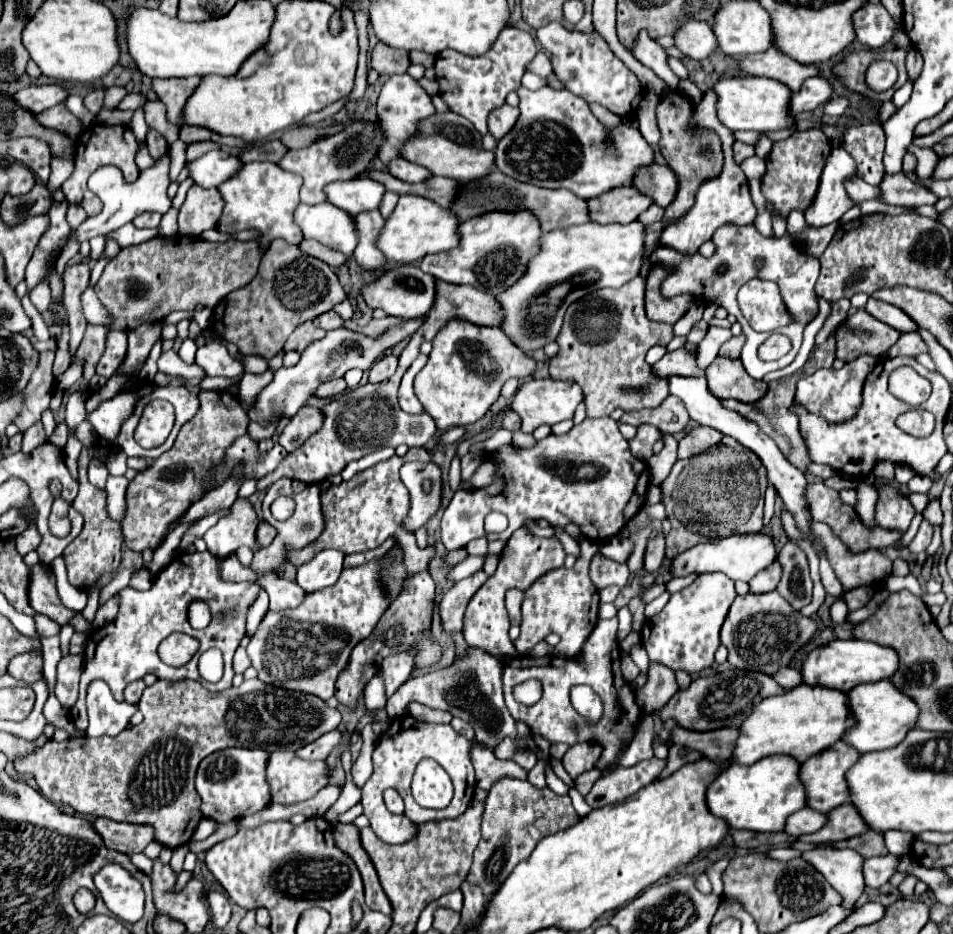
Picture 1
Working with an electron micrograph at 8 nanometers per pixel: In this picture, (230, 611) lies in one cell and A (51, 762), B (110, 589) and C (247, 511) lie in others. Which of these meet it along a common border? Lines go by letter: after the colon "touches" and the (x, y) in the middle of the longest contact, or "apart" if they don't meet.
A: touches (196, 681)
B: touches (123, 587)
C: touches (213, 554)

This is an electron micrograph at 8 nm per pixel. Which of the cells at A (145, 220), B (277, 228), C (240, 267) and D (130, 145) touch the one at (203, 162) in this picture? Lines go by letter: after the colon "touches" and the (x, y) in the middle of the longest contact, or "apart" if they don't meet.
A: apart
B: touches (229, 176)
C: apart
D: apart

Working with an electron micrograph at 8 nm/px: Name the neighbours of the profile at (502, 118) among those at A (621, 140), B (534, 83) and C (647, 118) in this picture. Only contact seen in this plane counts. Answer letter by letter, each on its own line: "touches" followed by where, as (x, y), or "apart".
A: touches (513, 124)
B: apart
C: apart

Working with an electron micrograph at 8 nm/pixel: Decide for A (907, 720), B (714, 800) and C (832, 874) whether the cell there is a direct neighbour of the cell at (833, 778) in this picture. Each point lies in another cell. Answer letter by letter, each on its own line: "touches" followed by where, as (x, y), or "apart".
A: touches (850, 746)
B: touches (801, 784)
C: apart

